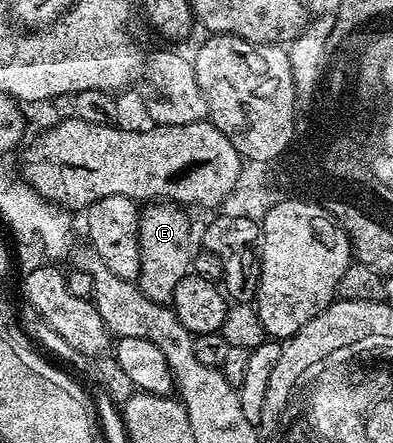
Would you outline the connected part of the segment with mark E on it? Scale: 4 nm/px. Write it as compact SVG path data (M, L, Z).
M158 201L141 208L138 217L138 248L140 269L136 280L138 288L157 303L173 304L176 285L191 274L190 219L177 203Z

